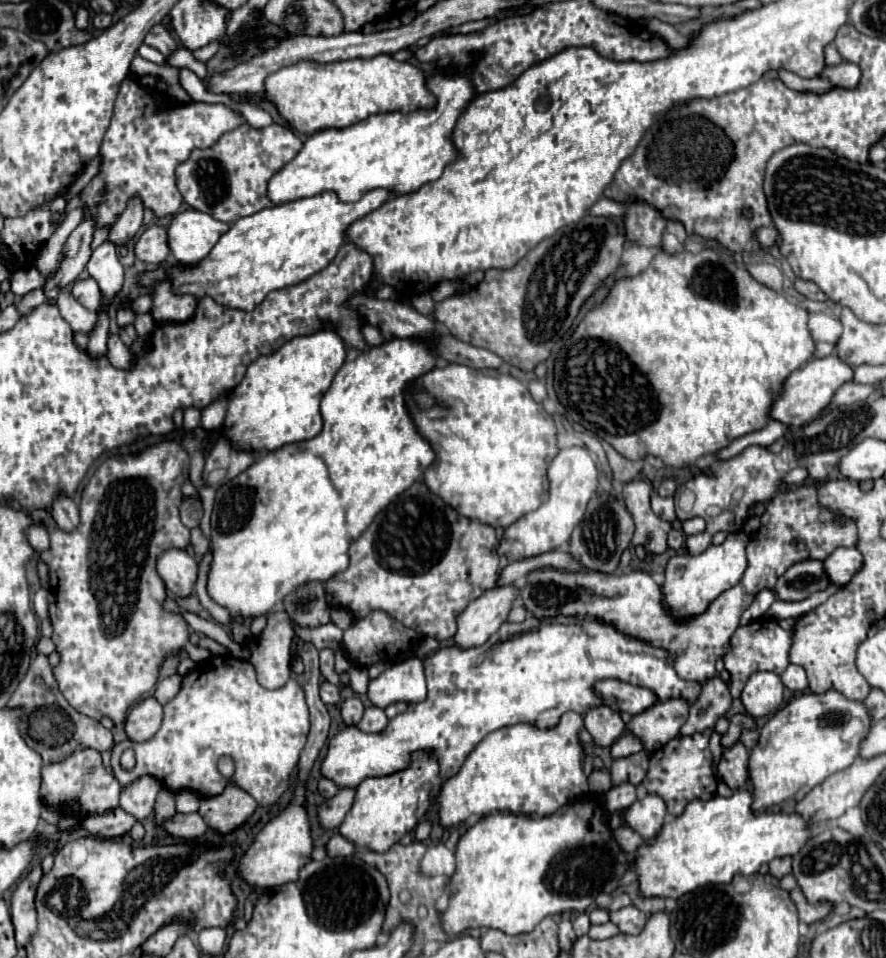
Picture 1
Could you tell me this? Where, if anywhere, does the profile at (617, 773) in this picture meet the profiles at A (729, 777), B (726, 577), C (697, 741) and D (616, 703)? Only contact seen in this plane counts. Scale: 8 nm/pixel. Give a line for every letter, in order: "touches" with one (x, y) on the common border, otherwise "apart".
A: apart
B: apart
C: touches (647, 770)
D: apart

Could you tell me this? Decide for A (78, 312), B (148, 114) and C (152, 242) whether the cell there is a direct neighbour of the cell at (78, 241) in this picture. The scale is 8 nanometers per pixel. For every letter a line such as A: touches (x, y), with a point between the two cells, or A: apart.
A: touches (57, 294)
B: touches (94, 220)
C: apart

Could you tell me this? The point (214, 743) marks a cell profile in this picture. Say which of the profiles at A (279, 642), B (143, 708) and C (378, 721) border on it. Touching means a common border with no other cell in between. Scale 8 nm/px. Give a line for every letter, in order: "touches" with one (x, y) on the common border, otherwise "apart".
A: touches (260, 683)
B: touches (154, 734)
C: apart

